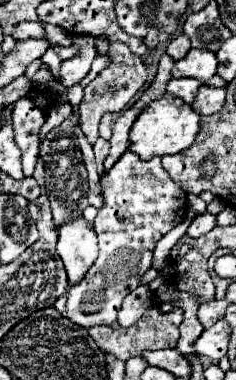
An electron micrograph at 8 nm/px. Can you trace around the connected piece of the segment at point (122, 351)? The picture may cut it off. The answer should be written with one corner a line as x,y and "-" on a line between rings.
151,308
137,324
129,328
111,328
111,326
93,326
89,330
95,344
105,352
111,354
123,362
129,360
129,356
139,356
145,350
159,350
159,348
175,348
175,338
179,338
179,324
183,320
183,310
173,308
167,314
161,314
157,308

